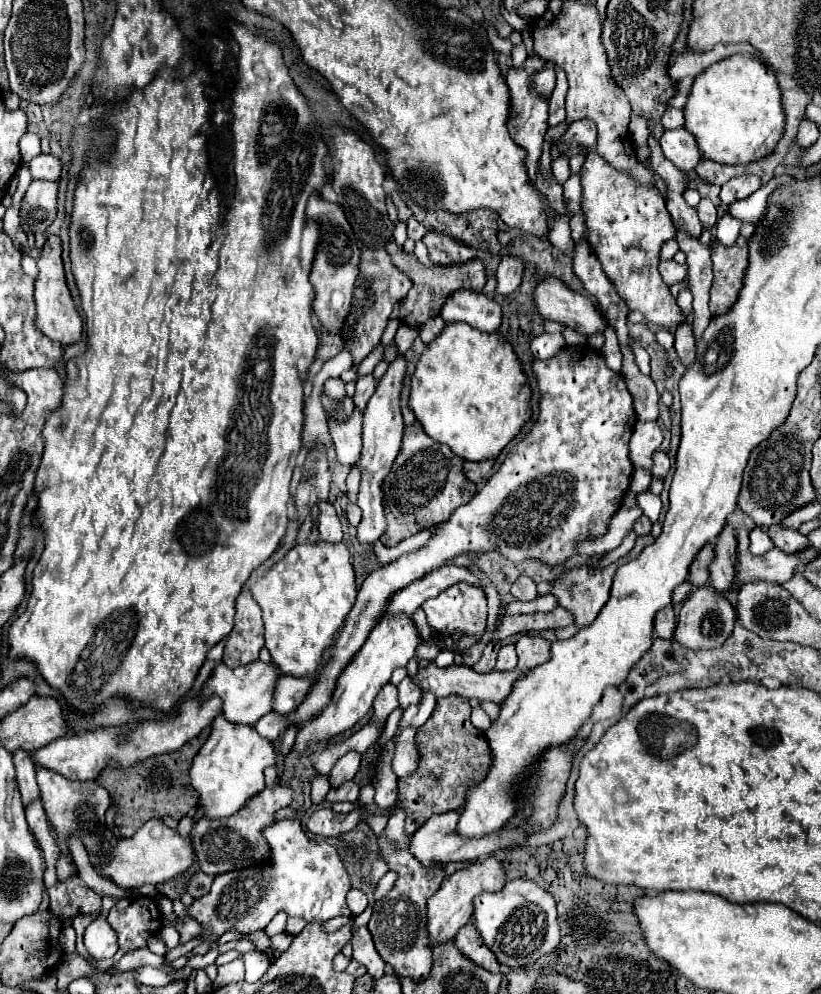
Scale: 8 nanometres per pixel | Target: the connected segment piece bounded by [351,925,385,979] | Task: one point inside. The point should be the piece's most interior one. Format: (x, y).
(363, 950)

